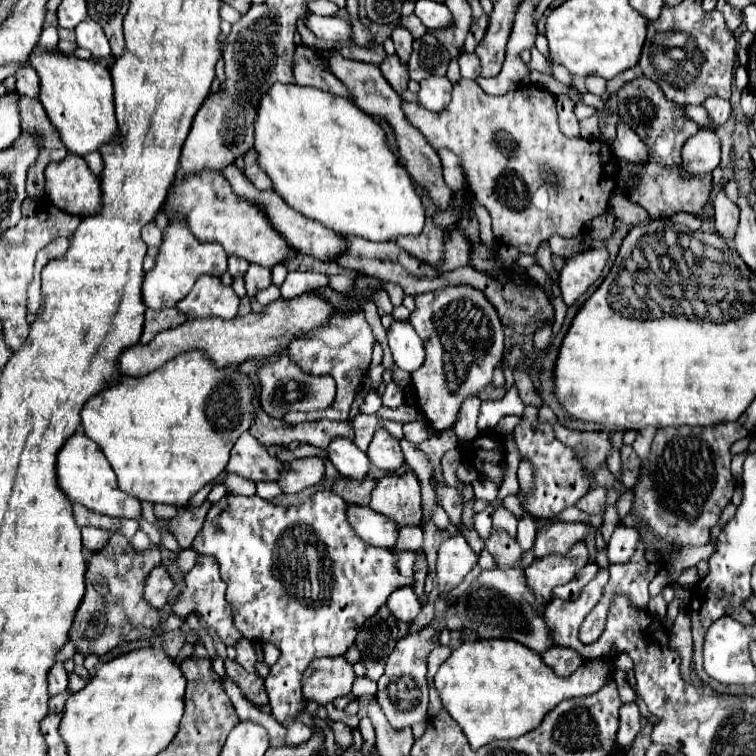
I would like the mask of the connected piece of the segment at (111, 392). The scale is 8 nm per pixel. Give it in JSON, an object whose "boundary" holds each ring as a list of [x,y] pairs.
{"boundary":[[[186,351],[186,355],[176,355],[176,359],[170,359],[150,375],[124,375],[120,383],[106,387],[82,407],[82,427],[110,461],[122,491],[150,503],[188,503],[200,487],[226,469],[236,439],[252,427],[254,401],[260,397],[254,385],[238,365],[218,369],[204,351]]]}

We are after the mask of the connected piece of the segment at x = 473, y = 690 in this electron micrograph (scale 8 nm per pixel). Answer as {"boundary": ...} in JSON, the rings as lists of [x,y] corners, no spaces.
{"boundary":[[[512,639],[464,641],[434,677],[444,709],[462,727],[474,751],[492,741],[516,739],[534,731],[562,699],[590,695],[610,679],[610,665],[598,659],[582,663],[568,679],[558,677],[538,653]]]}

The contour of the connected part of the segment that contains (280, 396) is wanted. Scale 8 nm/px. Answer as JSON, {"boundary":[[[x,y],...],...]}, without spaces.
{"boundary":[[[282,353],[276,361],[272,363],[264,363],[262,367],[258,367],[258,381],[262,385],[262,409],[268,415],[274,415],[278,419],[282,419],[282,415],[292,409],[292,405],[302,405],[302,411],[318,411],[318,409],[326,409],[334,403],[334,395],[336,395],[336,383],[330,375],[308,375],[304,373],[290,357],[288,353]]]}

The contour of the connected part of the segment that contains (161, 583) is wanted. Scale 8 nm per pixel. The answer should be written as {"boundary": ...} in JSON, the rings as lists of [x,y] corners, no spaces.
{"boundary":[[[162,565],[154,567],[150,571],[150,575],[146,577],[146,591],[144,591],[146,603],[152,605],[154,609],[162,609],[168,603],[168,595],[172,591],[172,587],[174,587],[174,583],[168,577],[166,569]]]}

